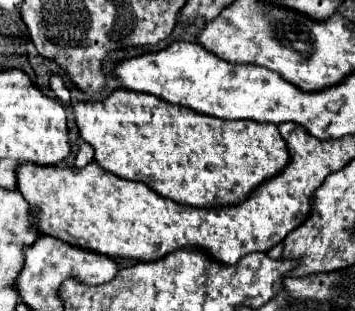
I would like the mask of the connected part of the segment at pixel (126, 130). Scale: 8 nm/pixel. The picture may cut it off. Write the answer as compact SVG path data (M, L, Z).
M115 90L99 102L73 104L81 138L93 146L95 162L125 180L147 184L185 206L223 208L249 198L253 188L289 164L289 150L275 124L219 120L133 90Z

